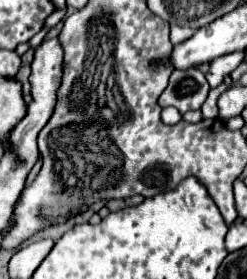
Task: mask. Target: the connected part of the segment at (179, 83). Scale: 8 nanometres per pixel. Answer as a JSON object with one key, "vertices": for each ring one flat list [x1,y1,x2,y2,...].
{"vertices":[[198,68,174,70,168,88,162,92,158,104,162,108,174,106,176,110,180,110,180,114,184,114,188,110,200,110,208,92,210,86]]}

